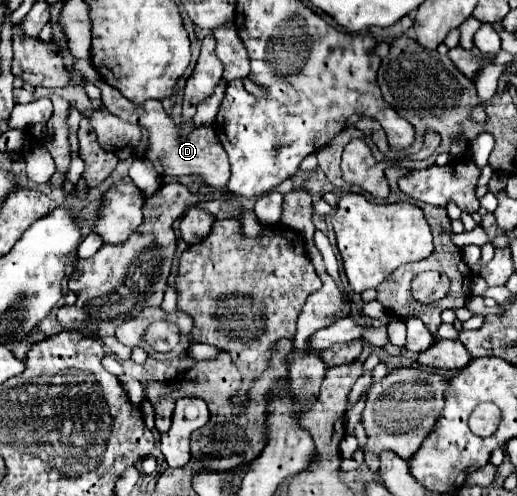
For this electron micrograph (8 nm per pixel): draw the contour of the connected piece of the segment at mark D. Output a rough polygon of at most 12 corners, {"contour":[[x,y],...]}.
{"contour":[[75,60],[103,106],[147,130],[145,158],[161,176],[225,188],[229,158],[209,128],[179,128],[159,100],[131,104]]}

